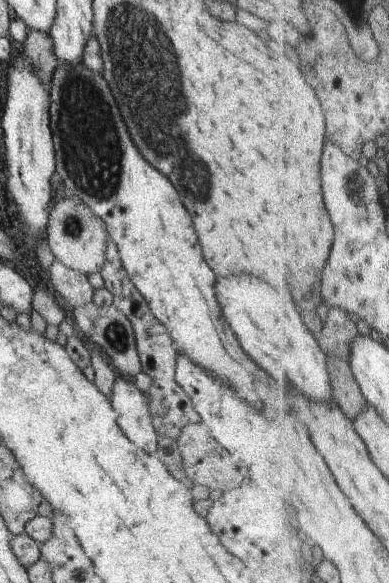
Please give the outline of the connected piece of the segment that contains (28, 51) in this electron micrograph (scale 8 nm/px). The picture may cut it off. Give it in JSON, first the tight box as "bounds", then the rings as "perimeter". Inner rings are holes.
{"bounds":[22,28,59,91],"perimeter":[[[28,28],[22,52],[34,66],[34,72],[38,74],[38,78],[42,80],[42,84],[49,91],[52,74],[54,74],[54,70],[57,70],[56,66],[59,64],[54,52],[52,36],[42,30]]]}

